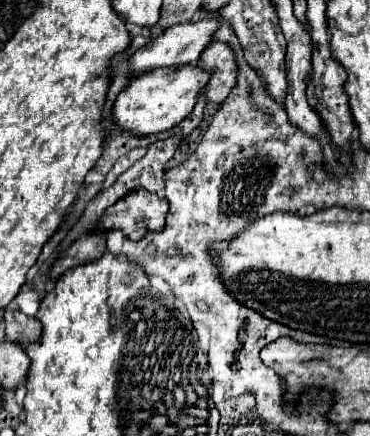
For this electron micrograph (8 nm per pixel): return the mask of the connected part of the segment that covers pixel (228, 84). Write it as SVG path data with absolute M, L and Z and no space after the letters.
M224 42L208 44L204 54L200 54L200 58L198 58L198 66L202 70L210 72L208 86L204 88L206 100L214 102L214 104L222 104L226 100L230 88L236 84L238 66L236 66L232 48Z

